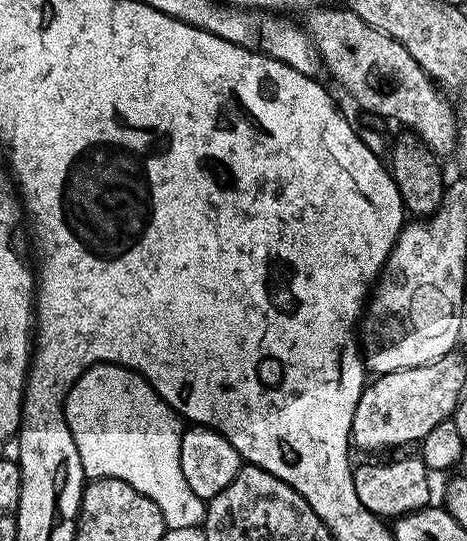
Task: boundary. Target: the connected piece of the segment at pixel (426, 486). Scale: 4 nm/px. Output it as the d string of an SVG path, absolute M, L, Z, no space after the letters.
M403 456L400 460L389 461L388 464L363 464L352 471L351 491L364 513L380 518L398 518L411 512L419 512L432 503L432 473L428 469L427 461L415 456Z

